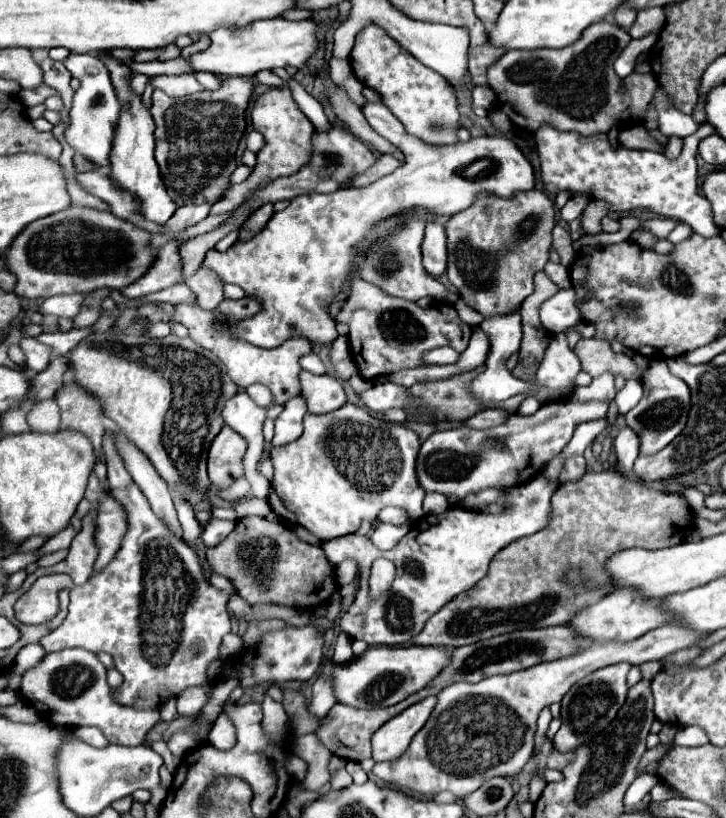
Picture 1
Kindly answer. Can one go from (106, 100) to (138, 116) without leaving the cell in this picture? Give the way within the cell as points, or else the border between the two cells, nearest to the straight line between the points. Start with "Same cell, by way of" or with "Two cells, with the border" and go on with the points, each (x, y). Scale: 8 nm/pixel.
Two cells, with the border (100, 57), (109, 69), (116, 95), (122, 104), (108, 170)

